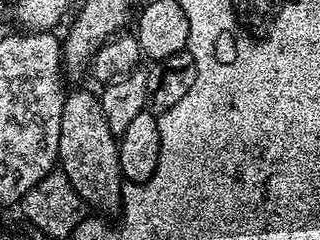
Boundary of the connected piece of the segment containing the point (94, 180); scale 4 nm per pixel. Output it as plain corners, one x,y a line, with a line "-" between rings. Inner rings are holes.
78,89
75,93
72,91
66,93
66,102
62,105
62,114
60,115
60,151
58,152
58,165
60,166
60,172
64,175
68,175
68,183
72,183
72,187
76,187
76,195
80,195
80,199
85,201
87,206
91,210
97,211
99,214
107,215
119,208
122,203
122,187
124,184
124,178
120,171
120,155
118,154
118,137
108,127
108,119
104,119
104,107
102,106
99,94
89,93
86,89

